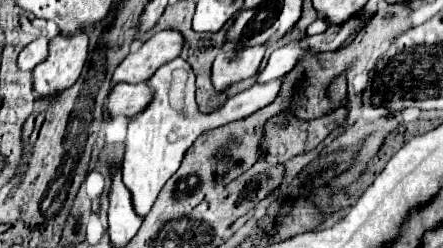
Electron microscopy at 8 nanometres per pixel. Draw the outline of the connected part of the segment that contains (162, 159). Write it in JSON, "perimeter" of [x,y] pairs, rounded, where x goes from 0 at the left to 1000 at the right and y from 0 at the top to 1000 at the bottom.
{"perimeter":[[[395,234],[395,242],[377,250],[372,266],[363,266],[332,323],[332,347],[341,347],[345,395],[323,452],[314,452],[305,476],[291,484],[291,524],[287,524],[287,556],[282,556],[282,629],[278,629],[278,734],[296,766],[305,847],[318,871],[327,871],[341,847],[368,742],[400,694],[400,677],[413,645],[413,621],[422,613],[422,597],[440,573],[440,556],[454,532],[503,508],[535,476],[562,468],[576,444],[603,427],[630,363],[630,323],[616,323],[603,339],[580,339],[580,347],[517,395],[503,427],[476,456],[456,456],[445,444],[440,355],[436,355],[440,298],[436,298],[427,250],[418,250],[413,234]]]}

